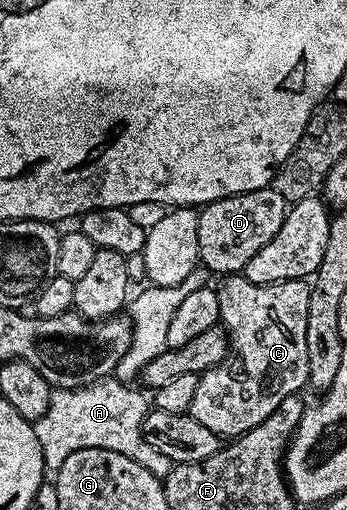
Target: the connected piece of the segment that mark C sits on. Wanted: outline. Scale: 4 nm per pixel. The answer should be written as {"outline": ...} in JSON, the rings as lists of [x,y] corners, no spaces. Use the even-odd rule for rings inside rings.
{"outline":[[[243,273],[226,275],[215,288],[220,302],[220,323],[228,332],[228,355],[200,376],[188,414],[210,433],[231,441],[262,425],[282,401],[291,395],[300,395],[308,387],[306,365],[306,309],[310,309],[310,286],[303,279],[287,279],[281,283],[255,283]]]}

